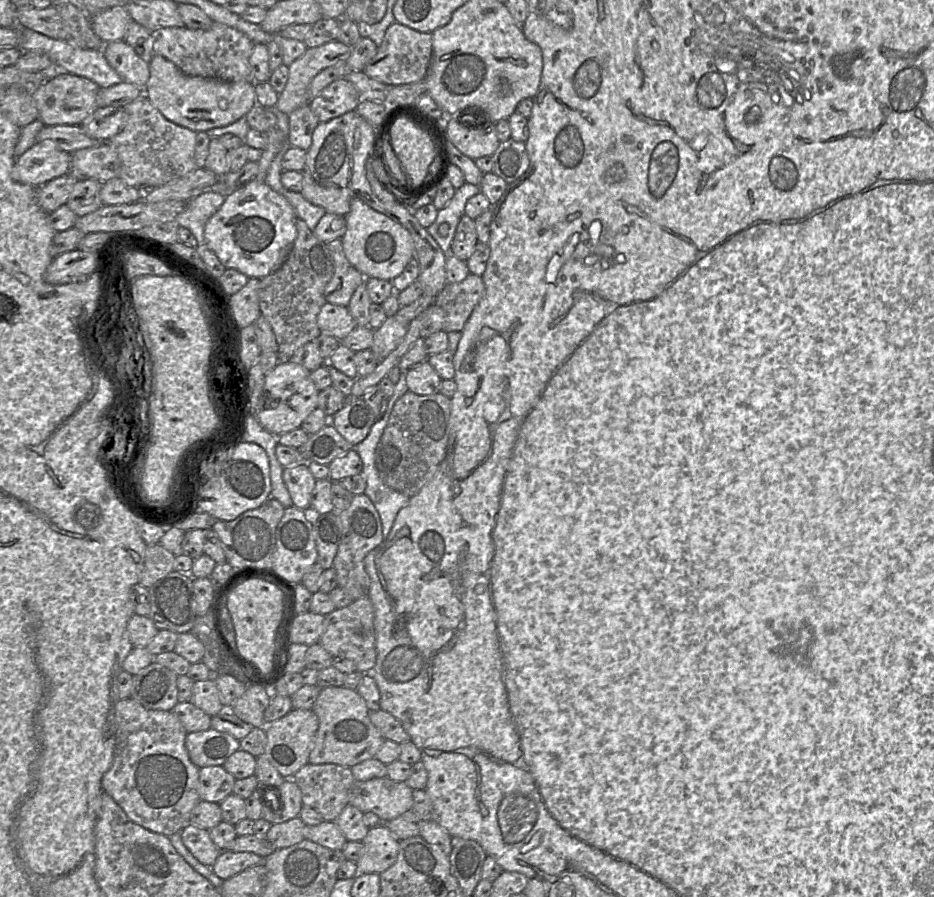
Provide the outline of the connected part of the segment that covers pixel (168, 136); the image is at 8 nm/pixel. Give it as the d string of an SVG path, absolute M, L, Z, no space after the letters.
M145 94L124 106L128 121L124 129L112 137L109 144L121 160L121 178L126 184L142 190L160 187L183 177L197 168L195 141L197 132L179 126L155 108Z

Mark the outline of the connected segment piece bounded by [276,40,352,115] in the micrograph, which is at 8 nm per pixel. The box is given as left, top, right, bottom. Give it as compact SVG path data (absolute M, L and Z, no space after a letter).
M338 40L308 48L289 66L288 81L278 95L276 107L289 115L295 109L309 104L309 86L313 78L325 68L346 62L351 51L352 47Z

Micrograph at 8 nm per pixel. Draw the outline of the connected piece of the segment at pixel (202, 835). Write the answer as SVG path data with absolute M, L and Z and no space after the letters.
M189 824L182 829L181 838L200 863L212 867L222 850L212 841L209 830Z

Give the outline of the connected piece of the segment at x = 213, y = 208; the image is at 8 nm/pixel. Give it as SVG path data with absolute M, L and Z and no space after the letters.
M205 191L187 201L186 208L177 215L179 226L191 231L198 245L205 245L205 225L225 201L225 193Z

